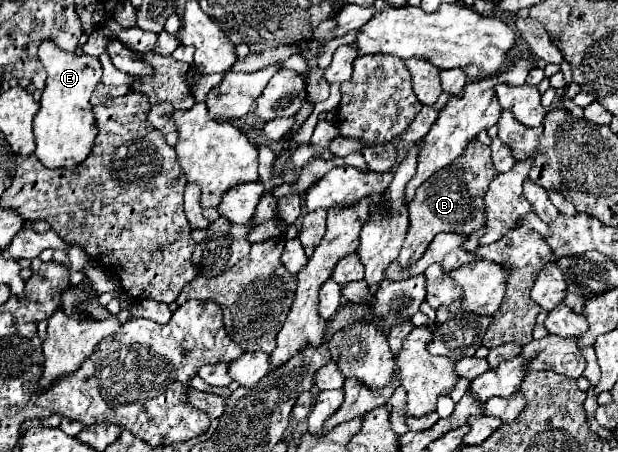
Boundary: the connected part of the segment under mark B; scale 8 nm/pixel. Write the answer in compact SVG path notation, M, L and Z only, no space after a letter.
M473 139L465 147L465 153L453 165L447 165L445 169L439 169L433 177L429 177L429 181L425 181L417 189L413 201L409 203L409 231L397 259L399 265L411 267L415 261L419 261L437 233L473 233L485 227L487 217L483 197L489 189L489 183L497 175L499 173L495 171L491 161L491 147L481 145L477 139Z

